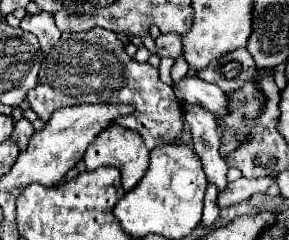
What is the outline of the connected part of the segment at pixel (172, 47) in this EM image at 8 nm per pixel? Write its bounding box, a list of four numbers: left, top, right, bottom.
[156,34,182,58]

